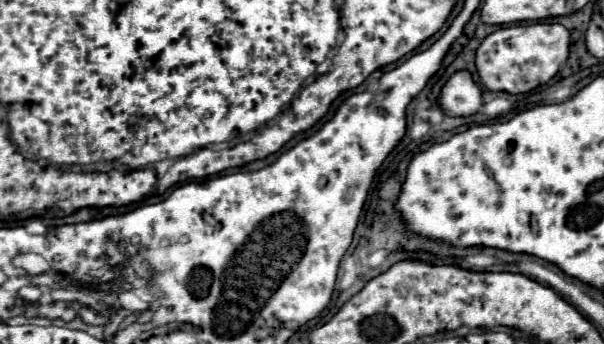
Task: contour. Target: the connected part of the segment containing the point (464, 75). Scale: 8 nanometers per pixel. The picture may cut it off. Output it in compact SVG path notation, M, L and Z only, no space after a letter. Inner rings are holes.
M458 71L444 85L440 95L440 105L444 111L452 115L466 117L466 115L474 115L480 109L482 105L480 95L482 91L474 83L472 75L468 71Z

